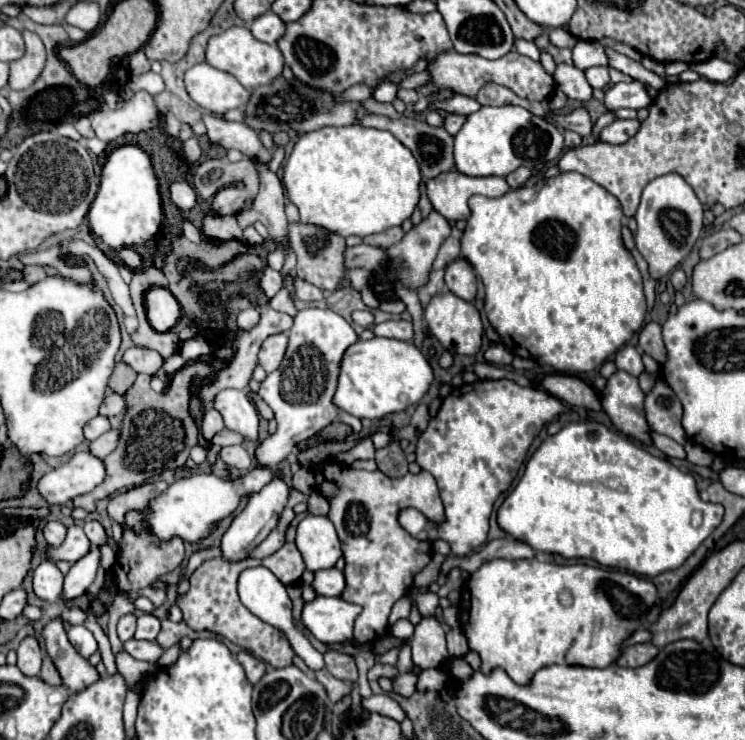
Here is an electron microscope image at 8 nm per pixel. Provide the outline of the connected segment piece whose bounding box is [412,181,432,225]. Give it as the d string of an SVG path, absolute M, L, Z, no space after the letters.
M422 181L422 187L420 187L422 191L420 191L420 201L418 201L418 205L416 205L416 211L412 213L412 223L414 225L418 225L430 211L432 211L432 205L430 205L430 201L428 201L428 197L426 197L426 187L424 187L424 181Z

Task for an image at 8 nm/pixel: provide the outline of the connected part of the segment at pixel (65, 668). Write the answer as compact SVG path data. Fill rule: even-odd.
M52 619L50 623L46 623L44 643L46 643L46 653L52 657L54 665L62 675L62 683L72 693L80 693L84 691L84 687L90 687L100 679L96 667L92 667L88 659L76 653L76 649L66 637L66 629L60 619Z

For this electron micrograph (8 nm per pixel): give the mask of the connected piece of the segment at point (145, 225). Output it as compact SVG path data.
M122 145L108 155L102 167L98 195L88 211L88 221L90 229L110 247L142 245L160 231L164 215L158 179L148 153L138 145Z

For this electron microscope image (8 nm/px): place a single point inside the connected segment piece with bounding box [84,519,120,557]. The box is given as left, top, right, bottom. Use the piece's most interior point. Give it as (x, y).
(95, 531)

